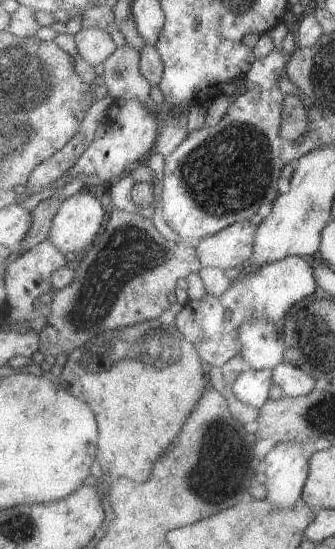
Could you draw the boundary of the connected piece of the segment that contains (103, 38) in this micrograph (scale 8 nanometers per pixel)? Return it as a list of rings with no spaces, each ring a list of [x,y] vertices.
[[[82,28],[74,38],[80,58],[92,67],[105,63],[119,48],[107,29]]]

